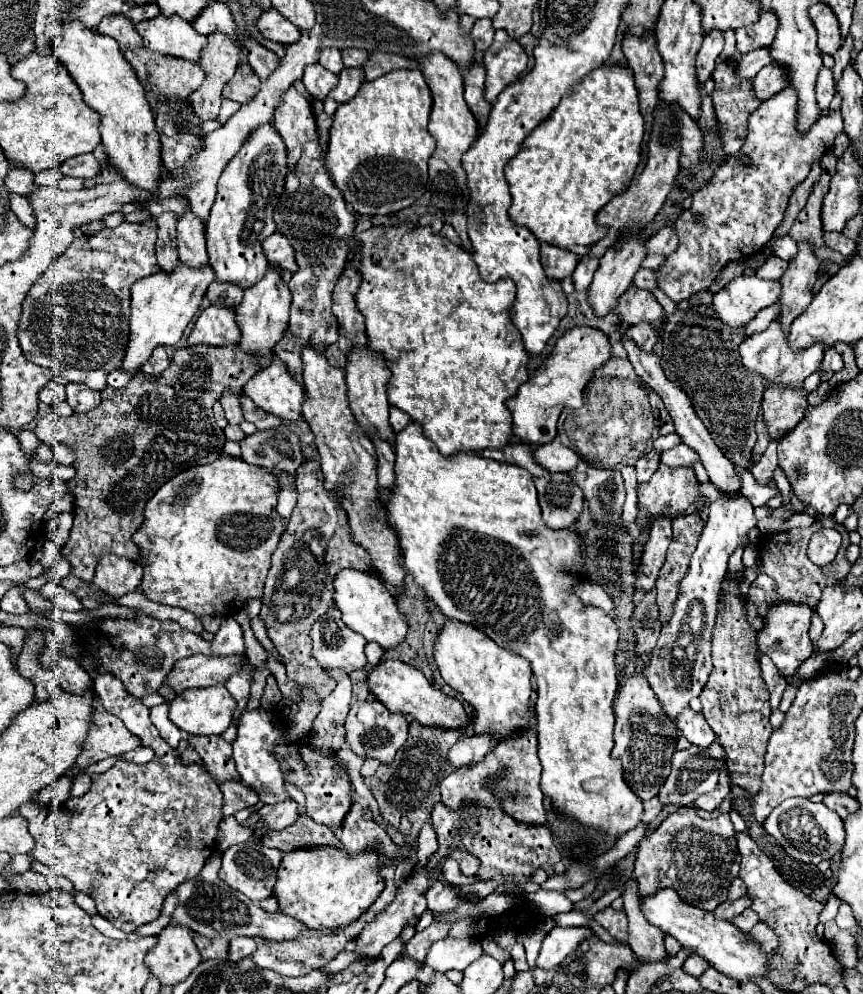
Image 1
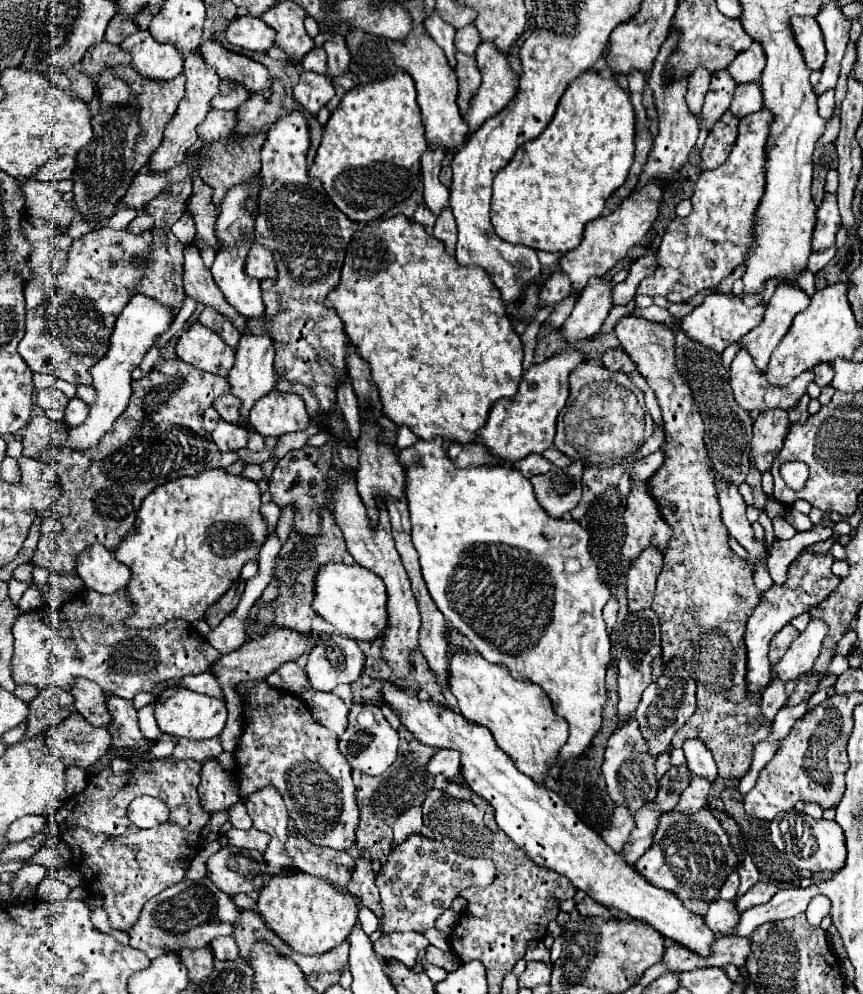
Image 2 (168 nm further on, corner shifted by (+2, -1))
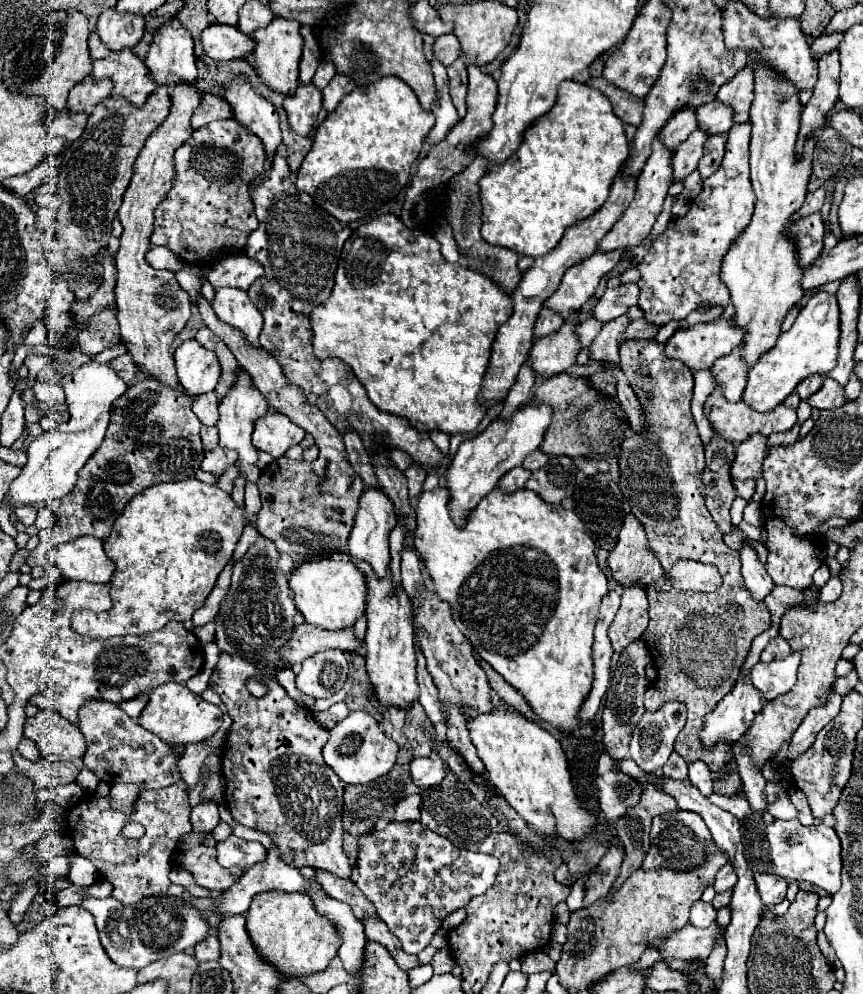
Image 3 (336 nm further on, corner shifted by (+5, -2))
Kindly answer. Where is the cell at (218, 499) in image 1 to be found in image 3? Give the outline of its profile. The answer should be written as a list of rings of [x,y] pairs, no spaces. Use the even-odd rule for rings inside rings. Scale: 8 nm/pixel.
[[[195,477],[179,483],[159,483],[139,493],[127,503],[123,515],[105,539],[105,551],[115,563],[111,577],[113,609],[105,613],[75,613],[73,629],[89,637],[141,635],[163,629],[169,621],[189,621],[193,613],[203,607],[207,595],[215,587],[217,575],[233,557],[237,541],[245,529],[245,505],[237,505],[229,493],[217,485],[207,485]]]

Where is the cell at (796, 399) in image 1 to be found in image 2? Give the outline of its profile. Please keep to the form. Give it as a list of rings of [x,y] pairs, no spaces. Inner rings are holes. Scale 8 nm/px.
[[[770,410],[766,414],[760,414],[754,422],[754,436],[752,436],[752,450],[750,450],[750,462],[752,466],[762,474],[770,470],[774,458],[778,456],[786,430],[788,430],[788,412],[784,410]]]

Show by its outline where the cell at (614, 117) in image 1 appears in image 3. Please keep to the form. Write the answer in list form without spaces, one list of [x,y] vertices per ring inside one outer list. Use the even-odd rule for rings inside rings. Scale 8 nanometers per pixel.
[[[565,81],[559,85],[557,103],[553,109],[537,119],[523,137],[521,147],[503,163],[485,173],[479,181],[481,197],[481,235],[491,245],[501,245],[529,257],[549,253],[563,237],[565,229],[577,219],[593,215],[609,197],[615,175],[629,157],[629,141],[623,121],[613,113],[611,101],[601,91],[587,87],[587,83]]]

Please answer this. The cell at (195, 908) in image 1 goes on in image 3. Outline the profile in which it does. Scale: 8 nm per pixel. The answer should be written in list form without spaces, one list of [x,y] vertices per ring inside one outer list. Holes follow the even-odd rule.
[[[85,895],[81,907],[95,917],[101,943],[107,955],[117,965],[123,965],[123,967],[141,969],[147,963],[153,963],[155,959],[161,959],[179,951],[189,951],[195,947],[195,943],[203,941],[211,929],[203,913],[181,897],[169,897],[169,895],[143,897],[139,903],[125,907],[113,897],[99,899],[99,897]]]

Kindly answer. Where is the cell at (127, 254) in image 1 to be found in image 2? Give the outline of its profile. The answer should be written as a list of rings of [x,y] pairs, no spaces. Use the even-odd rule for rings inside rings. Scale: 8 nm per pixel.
[[[102,228],[74,240],[64,272],[58,276],[58,290],[50,302],[40,304],[26,314],[26,334],[18,352],[32,372],[50,374],[74,386],[90,386],[90,366],[106,354],[110,334],[118,314],[130,300],[130,286],[142,276],[142,268],[134,266],[134,254],[150,248],[150,232],[140,236],[128,230],[114,232]]]

